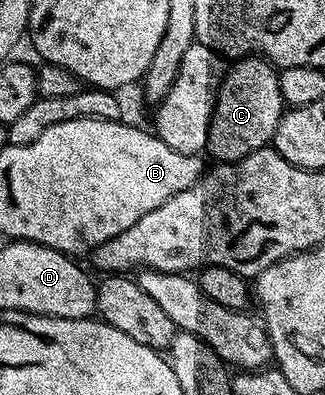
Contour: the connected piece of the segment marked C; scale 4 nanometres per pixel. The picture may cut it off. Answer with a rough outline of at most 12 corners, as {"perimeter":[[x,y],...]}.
{"perimeter":[[262,58],[226,69],[208,153],[234,162],[274,141],[285,111]]}

